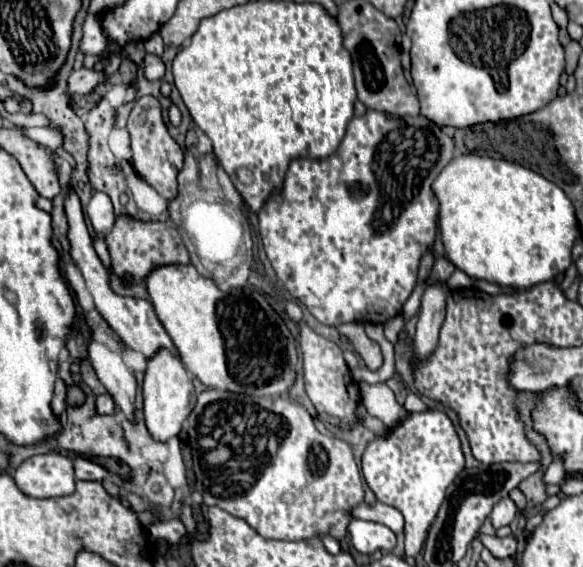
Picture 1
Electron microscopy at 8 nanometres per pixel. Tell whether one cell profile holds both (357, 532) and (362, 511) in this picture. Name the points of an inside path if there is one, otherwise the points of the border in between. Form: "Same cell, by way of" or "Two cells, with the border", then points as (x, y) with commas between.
Two cells, with the border (351, 519), (367, 520), (370, 522), (378, 522), (378, 524), (384, 524), (384, 526), (390, 528), (392, 532), (395, 532), (396, 535)

